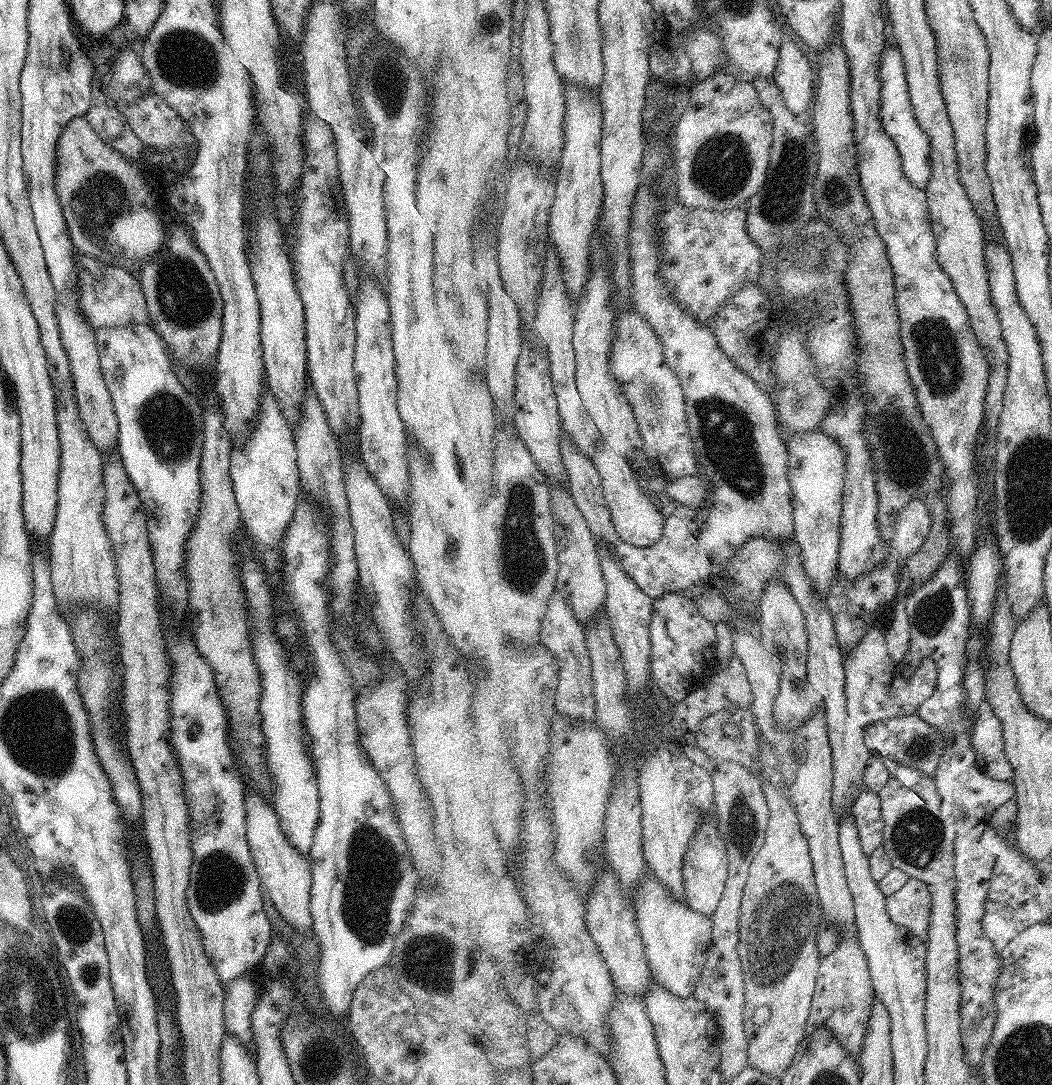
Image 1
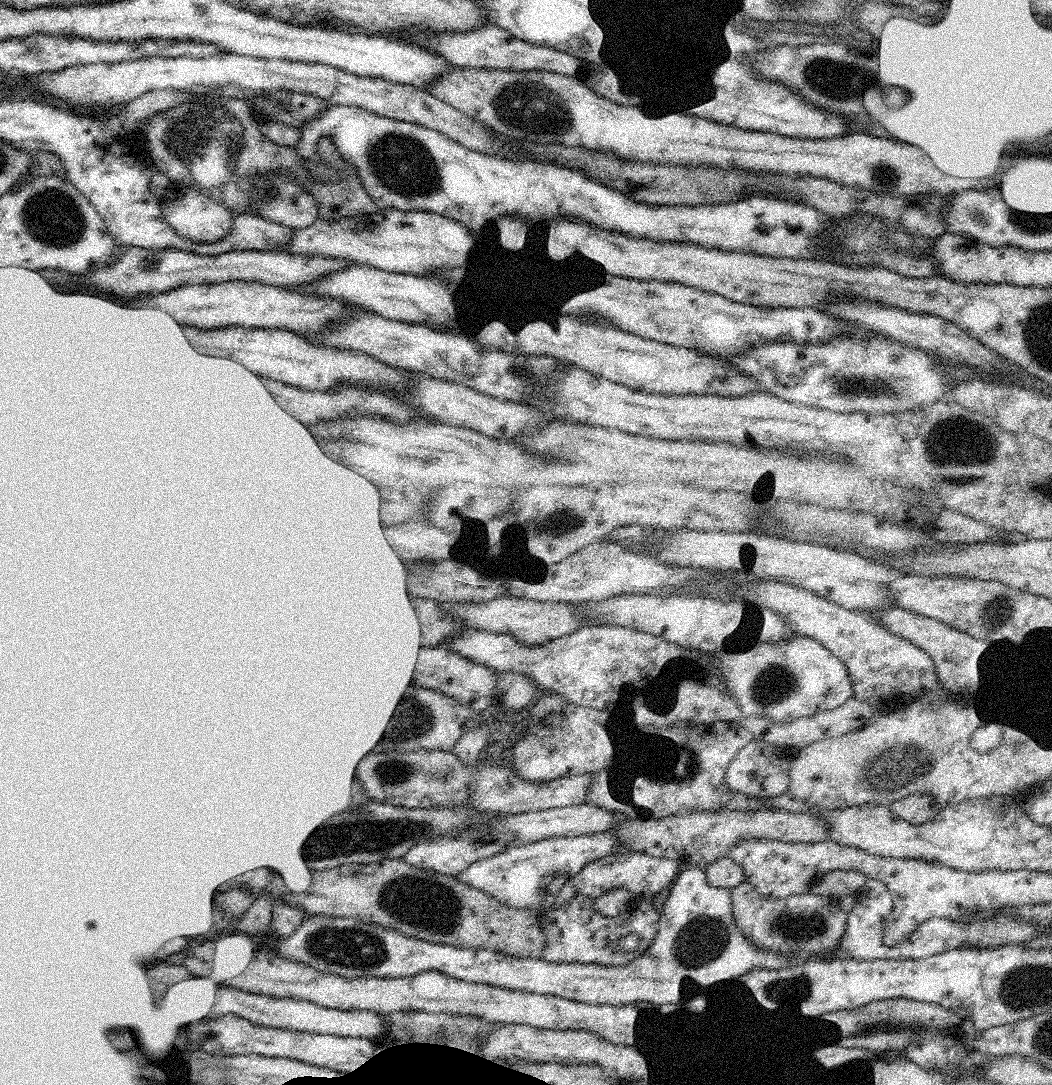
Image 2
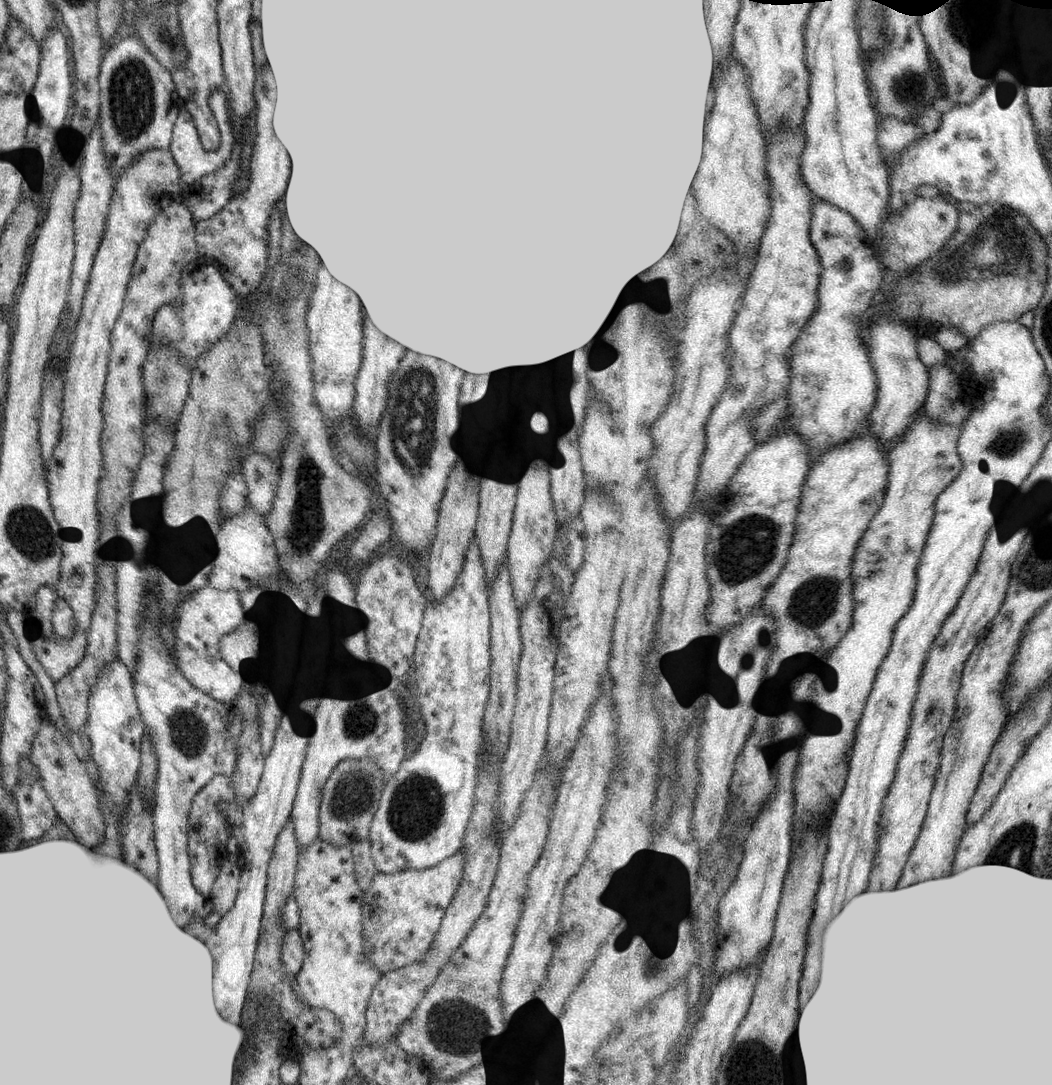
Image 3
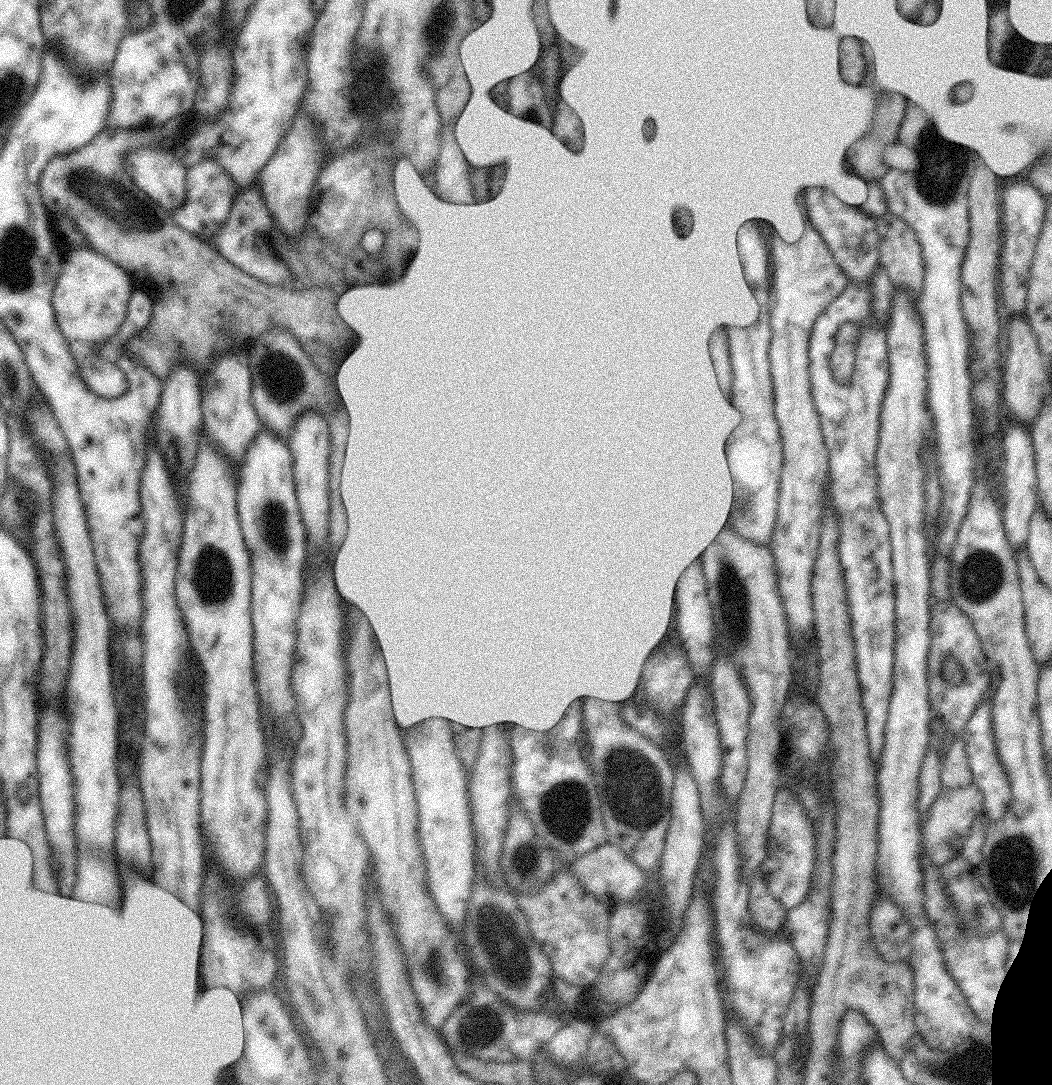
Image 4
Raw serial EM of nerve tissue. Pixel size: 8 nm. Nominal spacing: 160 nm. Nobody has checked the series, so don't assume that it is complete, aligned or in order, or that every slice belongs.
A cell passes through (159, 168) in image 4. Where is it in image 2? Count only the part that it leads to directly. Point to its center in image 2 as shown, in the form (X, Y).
(189, 213)

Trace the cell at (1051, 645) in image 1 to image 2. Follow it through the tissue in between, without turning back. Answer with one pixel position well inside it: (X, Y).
(624, 1069)

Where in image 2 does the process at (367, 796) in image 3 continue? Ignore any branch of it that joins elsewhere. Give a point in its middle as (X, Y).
(762, 772)

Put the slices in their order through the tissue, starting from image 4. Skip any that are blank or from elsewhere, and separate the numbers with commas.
4, 3, 2, 1

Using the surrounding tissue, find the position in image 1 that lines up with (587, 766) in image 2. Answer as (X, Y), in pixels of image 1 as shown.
(762, 614)

